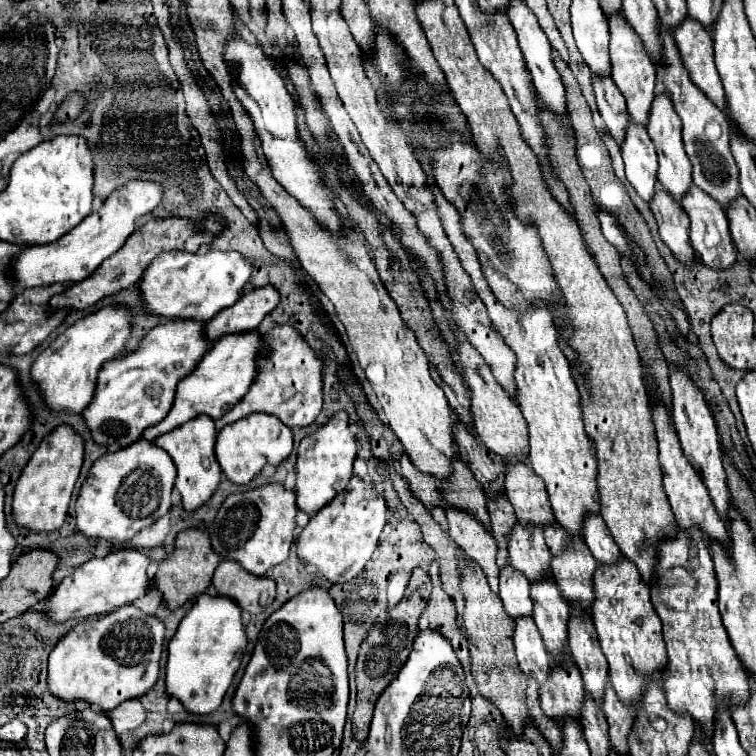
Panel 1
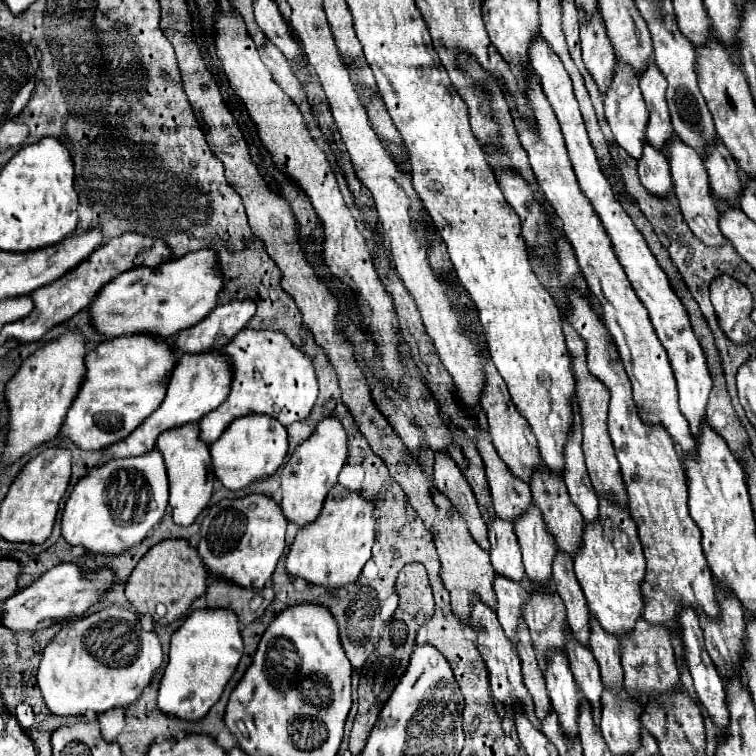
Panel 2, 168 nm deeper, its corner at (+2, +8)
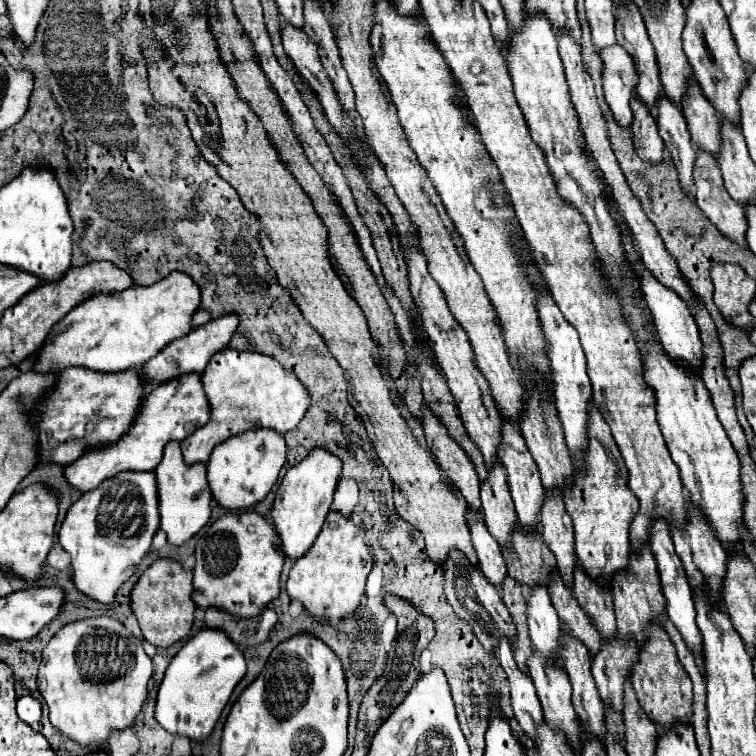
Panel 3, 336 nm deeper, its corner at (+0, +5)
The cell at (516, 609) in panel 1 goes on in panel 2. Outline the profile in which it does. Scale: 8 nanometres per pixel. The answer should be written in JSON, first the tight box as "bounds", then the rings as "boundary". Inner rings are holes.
{"bounds":[489,518,525,582],"boundary":[[[495,518],[489,524],[489,542],[491,542],[491,564],[495,572],[521,582],[525,578],[525,568],[521,562],[517,536],[513,532],[513,522]]]}

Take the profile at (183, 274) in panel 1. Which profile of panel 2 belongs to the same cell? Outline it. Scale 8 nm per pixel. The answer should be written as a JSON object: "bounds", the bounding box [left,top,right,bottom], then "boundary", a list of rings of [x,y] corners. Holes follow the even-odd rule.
{"bounds":[89,250,223,340],"boundary":[[[197,250],[179,260],[163,262],[157,268],[135,268],[107,282],[89,304],[91,326],[105,338],[131,334],[151,334],[169,340],[177,332],[201,322],[215,306],[223,276],[215,270],[217,256],[213,250]]]}

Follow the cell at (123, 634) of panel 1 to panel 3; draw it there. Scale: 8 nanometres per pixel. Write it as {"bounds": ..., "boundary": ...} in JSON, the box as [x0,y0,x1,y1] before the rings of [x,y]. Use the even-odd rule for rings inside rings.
{"bounds":[37,615,153,745],"boundary":[[[101,615],[89,617],[65,625],[43,649],[43,661],[39,665],[37,687],[49,707],[51,723],[81,745],[101,745],[115,729],[127,729],[141,711],[147,697],[147,685],[153,675],[153,661],[143,651],[141,639],[131,635],[127,627],[115,617]]]}

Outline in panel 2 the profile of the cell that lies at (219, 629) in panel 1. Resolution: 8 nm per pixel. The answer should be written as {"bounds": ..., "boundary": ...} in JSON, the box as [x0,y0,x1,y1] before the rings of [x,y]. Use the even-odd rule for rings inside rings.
{"bounds":[157,610,243,722],"boundary":[[[209,610],[191,612],[183,626],[171,638],[169,662],[159,684],[157,708],[171,718],[199,722],[221,698],[241,656],[243,640],[239,634],[237,616],[229,616],[229,612]]]}

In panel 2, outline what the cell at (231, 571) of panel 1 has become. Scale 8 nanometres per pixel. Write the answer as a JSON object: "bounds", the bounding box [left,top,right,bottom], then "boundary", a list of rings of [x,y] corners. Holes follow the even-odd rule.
{"bounds":[207,578,273,624],"boundary":[[[211,578],[211,584],[207,586],[207,608],[229,608],[237,614],[241,624],[251,624],[259,616],[263,616],[265,608],[273,602],[273,590],[245,590],[233,584],[227,584],[219,578]]]}

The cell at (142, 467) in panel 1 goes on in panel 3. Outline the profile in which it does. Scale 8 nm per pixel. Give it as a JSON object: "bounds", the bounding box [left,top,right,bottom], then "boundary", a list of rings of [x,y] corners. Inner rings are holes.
{"bounds":[59,471,159,603],"boundary":[[[129,471],[103,481],[69,507],[59,529],[59,543],[71,555],[77,589],[101,603],[111,603],[121,583],[135,573],[159,529],[159,495],[155,495],[153,473]]]}

